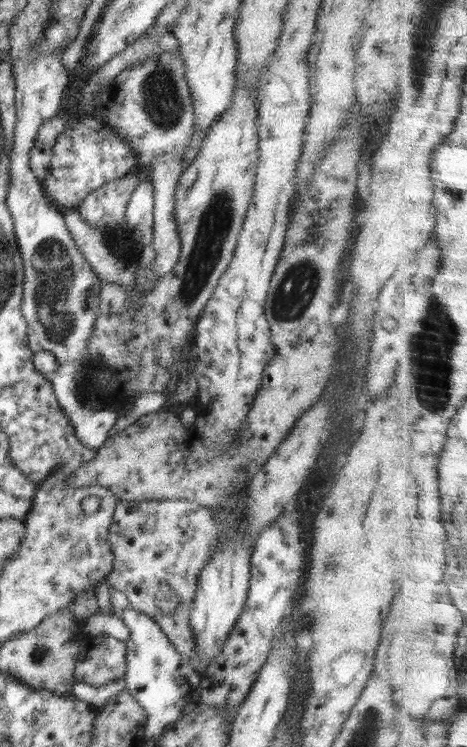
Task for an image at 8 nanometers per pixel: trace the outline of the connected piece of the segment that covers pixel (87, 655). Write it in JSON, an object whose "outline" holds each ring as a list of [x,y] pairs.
{"outline":[[[113,636],[94,637],[86,652],[82,652],[79,663],[76,663],[75,682],[104,686],[114,680],[123,680],[126,672],[126,654],[127,643]]]}

